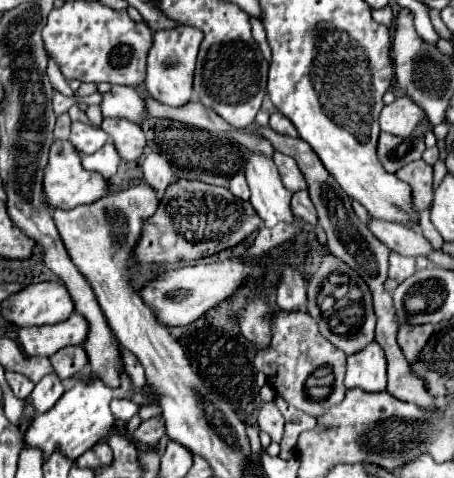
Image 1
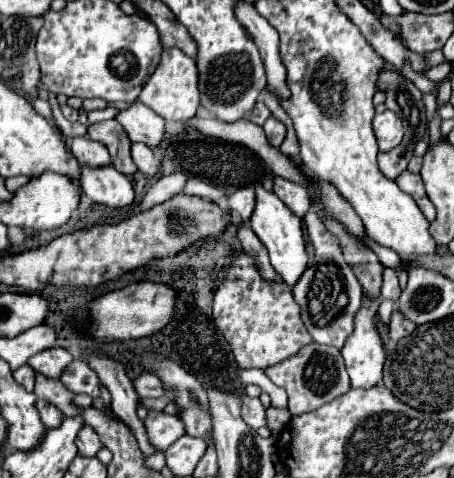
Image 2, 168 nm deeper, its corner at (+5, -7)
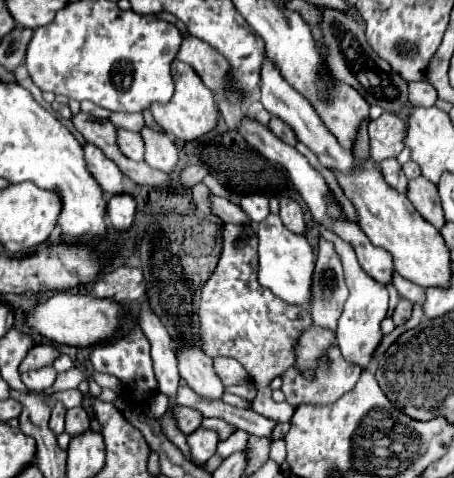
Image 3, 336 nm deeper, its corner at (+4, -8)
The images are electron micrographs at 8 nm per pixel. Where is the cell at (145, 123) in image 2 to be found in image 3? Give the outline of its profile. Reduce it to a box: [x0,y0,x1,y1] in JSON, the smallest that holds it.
[140,124,178,172]

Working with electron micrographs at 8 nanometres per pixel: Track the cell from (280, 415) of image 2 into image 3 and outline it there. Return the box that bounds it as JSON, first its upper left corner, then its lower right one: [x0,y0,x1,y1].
[198,224,312,424]

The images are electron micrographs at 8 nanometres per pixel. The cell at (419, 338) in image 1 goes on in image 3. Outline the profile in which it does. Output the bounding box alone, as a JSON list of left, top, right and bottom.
[392,298,412,326]

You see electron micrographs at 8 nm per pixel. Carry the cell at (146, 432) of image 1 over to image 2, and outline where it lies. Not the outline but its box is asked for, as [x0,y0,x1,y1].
[145,409,185,451]

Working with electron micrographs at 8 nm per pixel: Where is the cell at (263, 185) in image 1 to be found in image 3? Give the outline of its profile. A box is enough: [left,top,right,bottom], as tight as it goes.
[258,214,314,306]

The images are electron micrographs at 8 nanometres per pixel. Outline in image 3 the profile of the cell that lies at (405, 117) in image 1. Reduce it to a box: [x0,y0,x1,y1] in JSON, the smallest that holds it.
[368,112,406,162]

